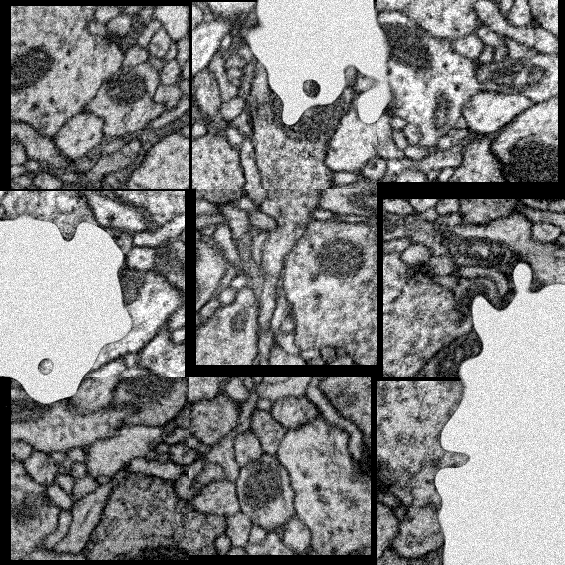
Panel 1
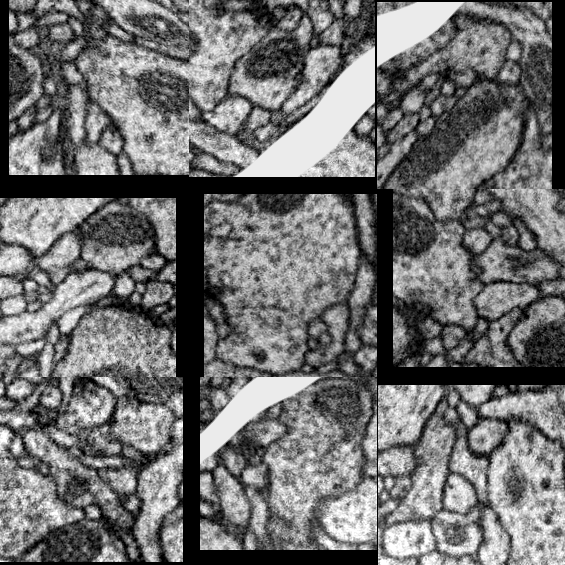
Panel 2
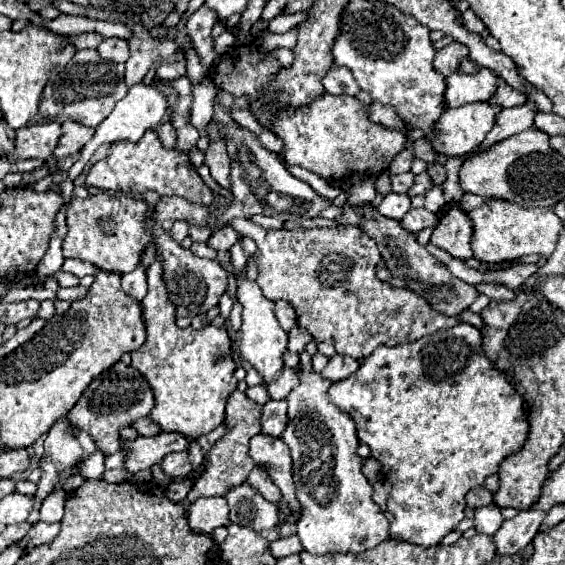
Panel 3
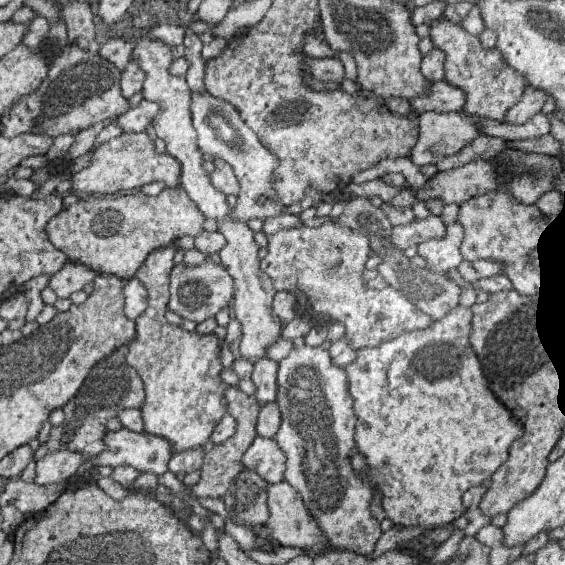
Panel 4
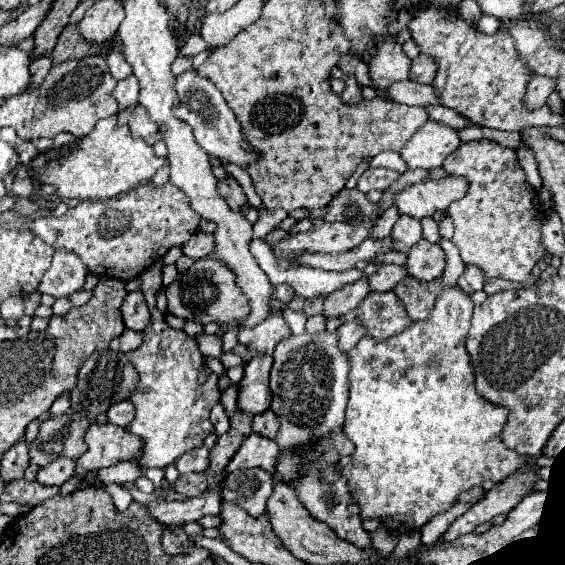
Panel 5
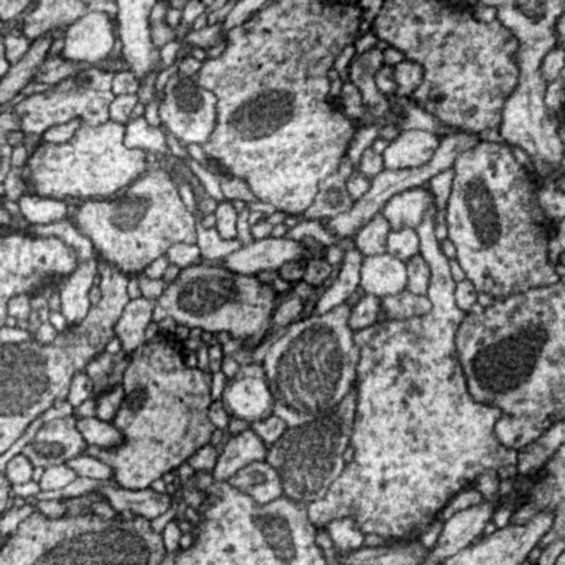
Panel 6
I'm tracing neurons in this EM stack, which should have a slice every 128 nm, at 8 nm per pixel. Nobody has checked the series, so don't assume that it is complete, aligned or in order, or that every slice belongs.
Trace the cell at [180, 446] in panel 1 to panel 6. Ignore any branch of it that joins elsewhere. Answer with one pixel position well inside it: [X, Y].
[204, 459]

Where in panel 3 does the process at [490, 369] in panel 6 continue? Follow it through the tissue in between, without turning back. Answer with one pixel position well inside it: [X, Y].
[550, 359]

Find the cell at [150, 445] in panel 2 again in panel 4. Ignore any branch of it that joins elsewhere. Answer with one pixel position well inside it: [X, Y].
[496, 227]

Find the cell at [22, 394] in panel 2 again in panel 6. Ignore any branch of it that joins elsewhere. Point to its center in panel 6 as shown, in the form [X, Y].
[401, 244]

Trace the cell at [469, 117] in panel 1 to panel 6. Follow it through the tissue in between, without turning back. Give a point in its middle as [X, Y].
[412, 149]

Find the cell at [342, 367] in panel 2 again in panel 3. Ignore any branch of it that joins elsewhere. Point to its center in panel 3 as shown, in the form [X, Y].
[488, 519]

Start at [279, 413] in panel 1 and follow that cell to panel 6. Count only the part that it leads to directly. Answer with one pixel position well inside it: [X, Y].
[270, 430]

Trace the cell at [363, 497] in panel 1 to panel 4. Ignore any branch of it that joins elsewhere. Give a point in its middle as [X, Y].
[317, 433]

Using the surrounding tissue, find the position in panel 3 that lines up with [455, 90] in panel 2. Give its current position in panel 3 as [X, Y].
[86, 280]

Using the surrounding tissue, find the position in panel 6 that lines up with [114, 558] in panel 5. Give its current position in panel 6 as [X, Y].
[120, 556]

